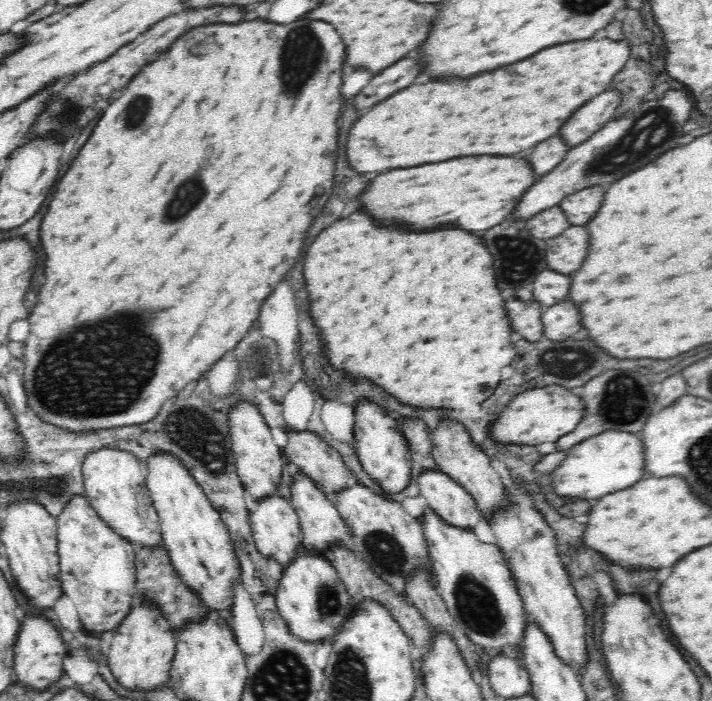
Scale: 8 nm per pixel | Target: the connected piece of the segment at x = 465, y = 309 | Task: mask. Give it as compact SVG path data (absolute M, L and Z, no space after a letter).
M358 208L350 216L336 220L332 226L320 232L316 242L308 248L306 262L304 262L304 274L308 282L308 292L312 300L312 314L316 324L322 328L326 342L330 342L330 358L338 368L348 370L350 374L364 374L370 376L374 382L388 388L394 396L398 396L402 402L422 406L422 408L472 408L480 406L501 381L500 369L504 366L513 365L517 355L516 344L512 343L513 326L508 318L506 310L506 298L502 296L496 280L494 270L494 256L488 250L482 236L470 230L462 230L454 224L444 224L438 228L432 228L428 232L414 230L404 224L380 224L376 218L364 210Z

